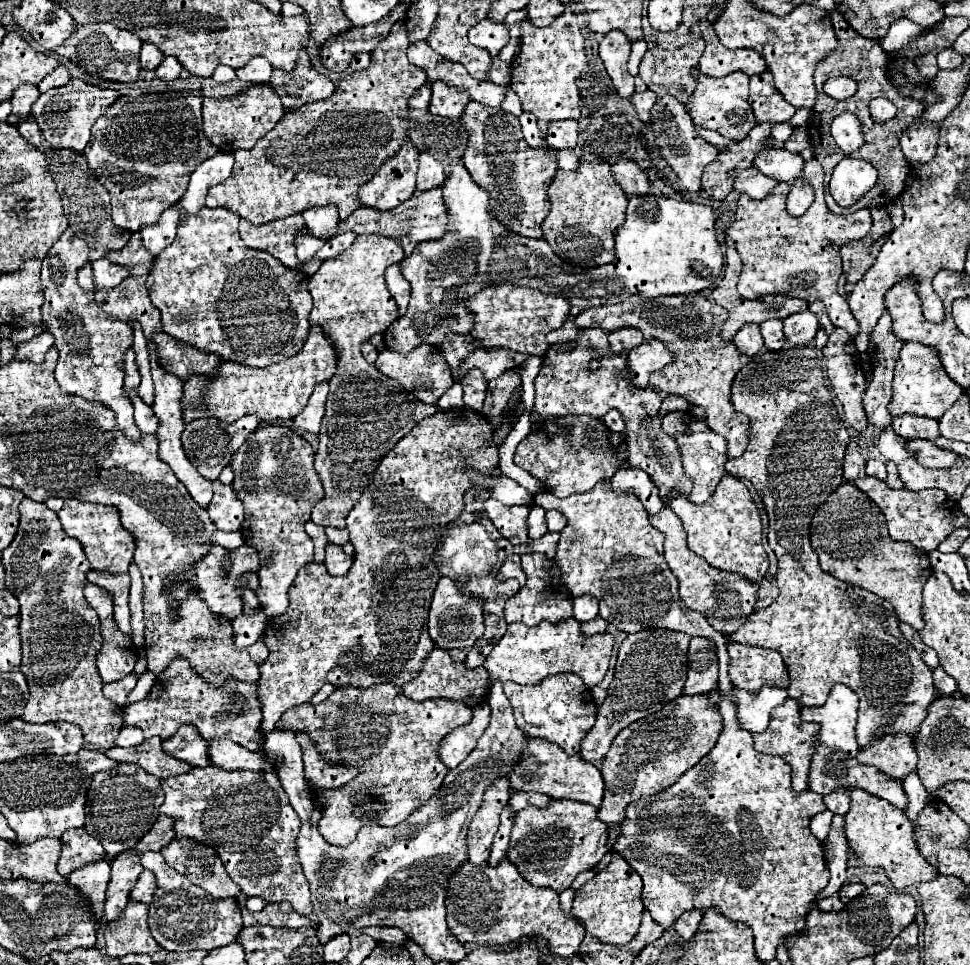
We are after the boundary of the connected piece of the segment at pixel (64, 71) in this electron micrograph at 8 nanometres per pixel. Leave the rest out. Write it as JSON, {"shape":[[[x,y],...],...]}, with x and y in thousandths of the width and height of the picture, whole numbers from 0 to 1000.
{"shape":[[[62,66],[54,77],[49,77],[49,79],[39,87],[39,93],[41,93],[41,95],[47,95],[47,93],[52,93],[52,91],[66,89],[70,83],[72,83],[72,73],[70,73],[66,66]]]}

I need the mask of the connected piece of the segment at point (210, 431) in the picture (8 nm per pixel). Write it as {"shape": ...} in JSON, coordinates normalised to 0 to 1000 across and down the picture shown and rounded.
{"shape":[[[252,431],[249,435],[243,435],[239,439],[227,437],[225,433],[204,433],[196,439],[192,439],[188,448],[188,462],[194,473],[194,477],[200,481],[200,485],[214,497],[223,497],[231,483],[237,481],[241,468],[252,460],[254,452],[266,444],[264,431]]]}

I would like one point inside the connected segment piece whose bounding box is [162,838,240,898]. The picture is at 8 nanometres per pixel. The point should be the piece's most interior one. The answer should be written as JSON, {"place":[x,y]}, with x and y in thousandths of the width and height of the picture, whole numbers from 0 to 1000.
{"place":[206,895]}

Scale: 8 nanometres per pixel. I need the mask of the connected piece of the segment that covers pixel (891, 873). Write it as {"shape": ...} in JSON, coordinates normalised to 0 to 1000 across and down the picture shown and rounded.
{"shape":[[[878,817],[876,819],[876,839],[872,844],[872,868],[876,873],[878,883],[893,895],[893,897],[907,897],[913,902],[915,910],[924,920],[942,918],[955,912],[965,910],[967,902],[948,887],[942,870],[942,856],[934,848],[932,839],[922,837],[918,831],[897,825],[891,819]]]}

